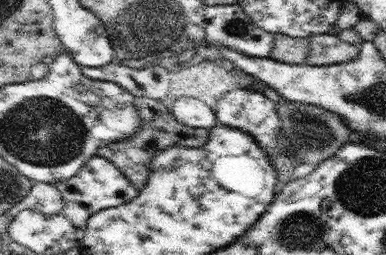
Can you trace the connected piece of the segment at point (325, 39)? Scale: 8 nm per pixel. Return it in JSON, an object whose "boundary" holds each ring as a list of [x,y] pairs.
{"boundary":[[[330,33],[309,37],[310,50],[305,63],[310,66],[344,64],[359,57],[360,45],[354,45],[332,36]]]}

